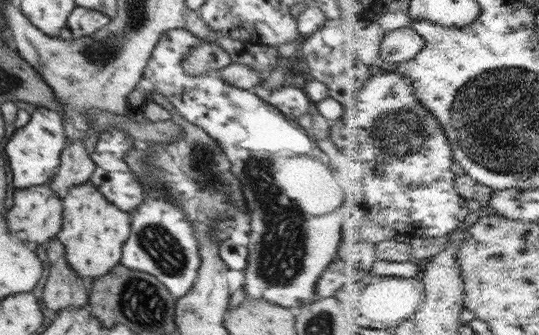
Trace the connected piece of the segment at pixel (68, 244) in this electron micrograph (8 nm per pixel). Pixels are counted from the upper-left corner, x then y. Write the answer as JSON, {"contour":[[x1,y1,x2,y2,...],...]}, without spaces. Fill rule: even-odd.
{"contour":[[89,181,72,186,62,204,62,229,55,238,66,248,65,258,70,269,89,285,93,279,108,275,120,264,123,244,131,233,131,215,108,202]]}

